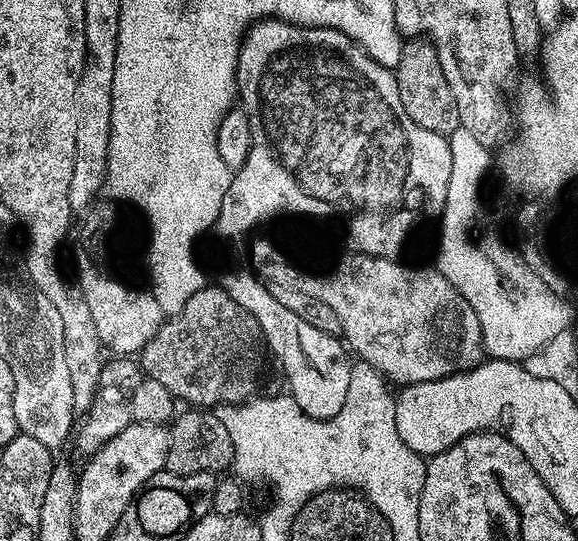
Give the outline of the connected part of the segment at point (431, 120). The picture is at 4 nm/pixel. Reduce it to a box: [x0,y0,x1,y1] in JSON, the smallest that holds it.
[393,37,459,137]

